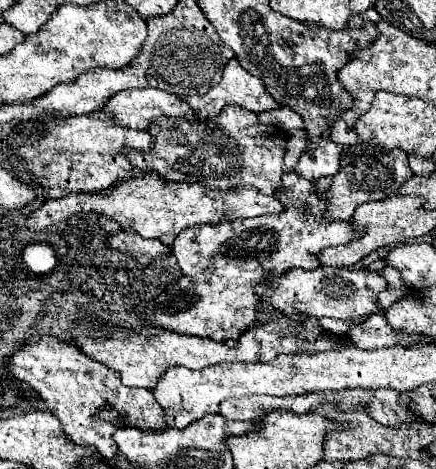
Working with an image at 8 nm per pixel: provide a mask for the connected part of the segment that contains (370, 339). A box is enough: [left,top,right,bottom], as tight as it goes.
[349,315,419,349]

